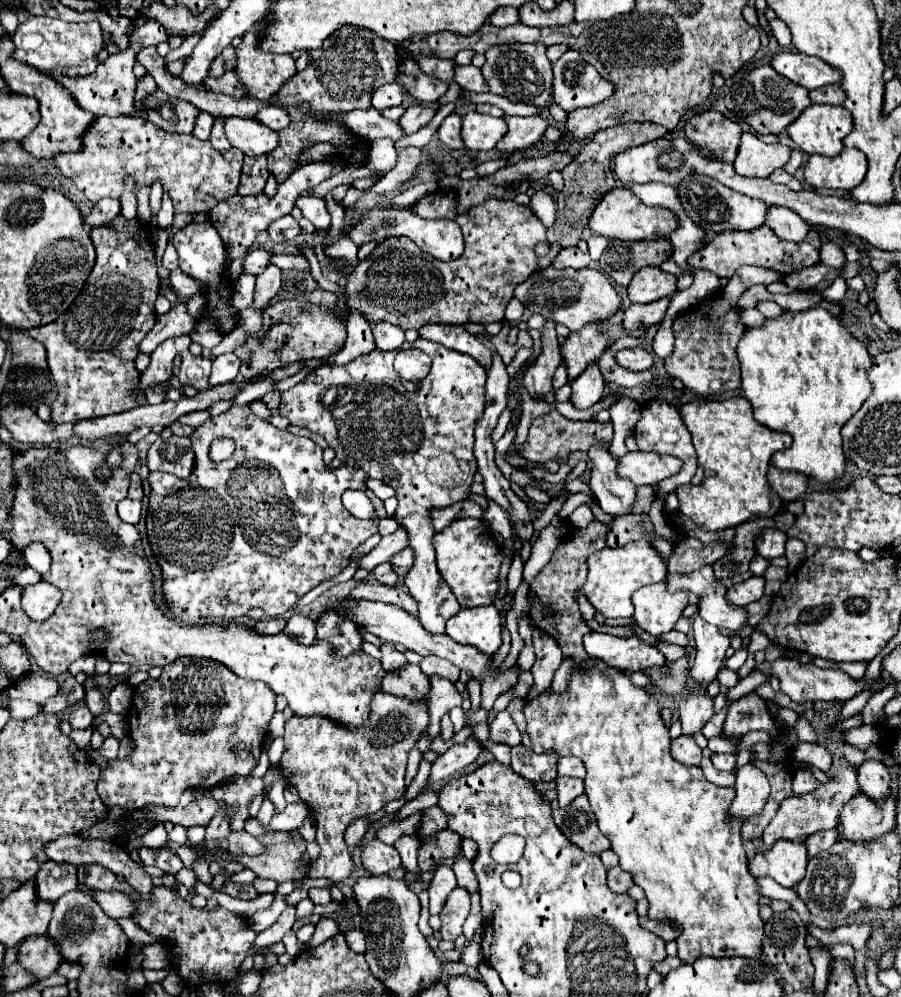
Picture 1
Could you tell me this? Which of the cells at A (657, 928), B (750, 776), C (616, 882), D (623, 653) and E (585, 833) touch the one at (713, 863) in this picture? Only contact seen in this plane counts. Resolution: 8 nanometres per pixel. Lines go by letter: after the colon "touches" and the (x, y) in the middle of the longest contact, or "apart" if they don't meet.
A: touches (667, 921)
B: touches (728, 809)
C: touches (628, 872)
D: touches (610, 666)
E: touches (596, 819)

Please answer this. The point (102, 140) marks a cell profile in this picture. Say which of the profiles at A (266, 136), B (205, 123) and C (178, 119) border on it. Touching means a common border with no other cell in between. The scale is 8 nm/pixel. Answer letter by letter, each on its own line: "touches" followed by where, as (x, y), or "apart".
A: touches (240, 150)
B: touches (199, 138)
C: touches (166, 130)

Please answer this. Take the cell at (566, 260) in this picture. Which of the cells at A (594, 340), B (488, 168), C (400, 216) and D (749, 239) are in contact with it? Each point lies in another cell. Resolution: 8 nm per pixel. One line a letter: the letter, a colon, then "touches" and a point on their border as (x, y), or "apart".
A: apart
B: apart
C: apart
D: apart

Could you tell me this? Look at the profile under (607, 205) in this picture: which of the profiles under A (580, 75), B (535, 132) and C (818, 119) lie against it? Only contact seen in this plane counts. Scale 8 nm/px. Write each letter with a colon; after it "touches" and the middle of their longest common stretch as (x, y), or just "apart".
A: apart
B: apart
C: apart

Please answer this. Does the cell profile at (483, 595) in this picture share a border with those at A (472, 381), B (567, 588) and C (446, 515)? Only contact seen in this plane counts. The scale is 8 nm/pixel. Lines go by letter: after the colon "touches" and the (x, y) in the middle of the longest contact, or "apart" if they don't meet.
A: touches (440, 573)
B: apart
C: touches (446, 526)

